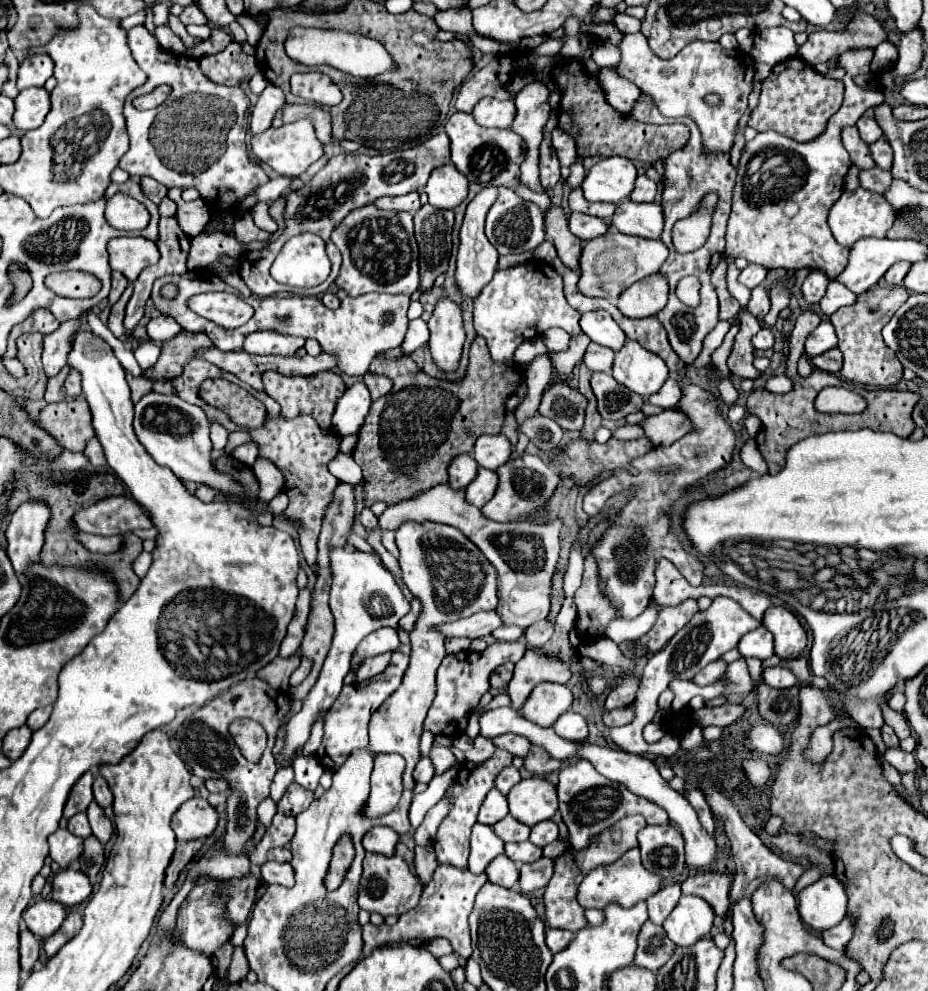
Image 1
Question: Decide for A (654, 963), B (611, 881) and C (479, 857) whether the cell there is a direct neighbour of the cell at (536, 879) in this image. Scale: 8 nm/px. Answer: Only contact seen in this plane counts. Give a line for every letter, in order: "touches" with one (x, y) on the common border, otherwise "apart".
A: apart
B: apart
C: apart

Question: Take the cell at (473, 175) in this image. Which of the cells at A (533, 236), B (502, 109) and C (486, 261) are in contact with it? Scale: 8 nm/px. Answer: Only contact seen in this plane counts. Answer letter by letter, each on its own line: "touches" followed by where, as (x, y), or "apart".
A: touches (507, 187)
B: touches (487, 127)
C: touches (492, 184)

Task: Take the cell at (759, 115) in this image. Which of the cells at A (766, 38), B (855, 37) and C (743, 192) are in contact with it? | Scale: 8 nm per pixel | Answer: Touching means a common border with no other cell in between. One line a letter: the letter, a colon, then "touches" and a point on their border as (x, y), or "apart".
A: touches (784, 60)
B: touches (805, 61)
C: touches (821, 133)

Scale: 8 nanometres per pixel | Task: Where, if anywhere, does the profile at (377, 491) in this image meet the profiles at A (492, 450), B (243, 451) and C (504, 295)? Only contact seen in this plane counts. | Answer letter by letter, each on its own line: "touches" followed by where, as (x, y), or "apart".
A: touches (480, 436)
B: apart
C: touches (490, 352)

